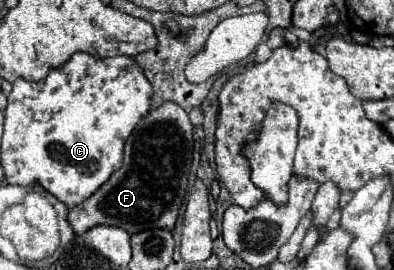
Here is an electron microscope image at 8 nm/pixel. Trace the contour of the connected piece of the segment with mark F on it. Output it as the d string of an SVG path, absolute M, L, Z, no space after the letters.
M164 103L150 111L132 131L124 147L124 161L118 171L82 205L68 211L74 235L82 235L94 225L114 225L128 233L146 229L174 229L182 199L186 195L192 163L194 127L182 107Z

